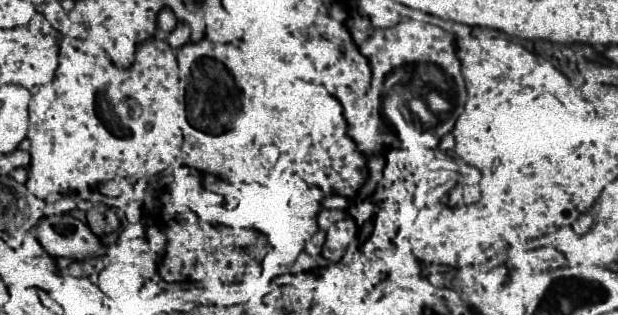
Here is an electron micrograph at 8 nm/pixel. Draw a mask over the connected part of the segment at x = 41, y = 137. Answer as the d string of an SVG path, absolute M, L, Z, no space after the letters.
M151 37L137 47L131 67L125 69L115 67L107 53L89 39L61 39L59 55L61 61L55 71L55 79L43 85L29 101L31 113L27 139L31 141L31 161L27 165L29 179L25 185L35 197L45 199L49 193L77 191L115 177L153 177L165 171L169 163L179 157L183 135L177 125L177 109L179 85L183 88L183 83L179 82L181 75L173 47Z

